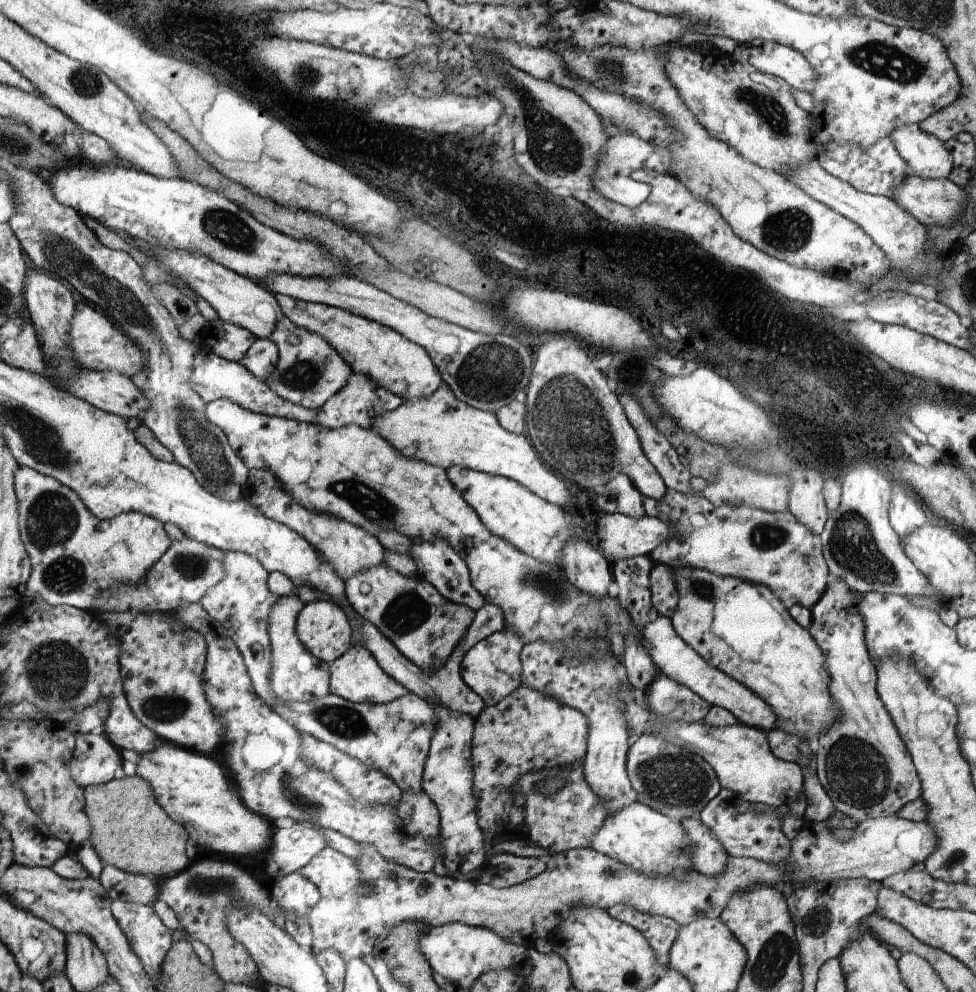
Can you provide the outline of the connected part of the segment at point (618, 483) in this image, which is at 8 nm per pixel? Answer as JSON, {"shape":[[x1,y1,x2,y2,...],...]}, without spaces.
{"shape":[[617,475,603,486,605,494,597,494,597,508,601,512,621,513,636,519,645,516,643,496,625,475]]}

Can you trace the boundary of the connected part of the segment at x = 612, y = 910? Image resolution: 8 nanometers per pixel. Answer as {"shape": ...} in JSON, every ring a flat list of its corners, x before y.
{"shape":[[627,903,610,906,606,911,619,922,628,924,645,939,660,965,668,968,668,952,680,929,680,924,661,915,639,912]]}

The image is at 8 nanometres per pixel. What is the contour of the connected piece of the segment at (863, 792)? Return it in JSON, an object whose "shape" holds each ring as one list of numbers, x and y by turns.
{"shape":[[829,579,823,594,810,608,811,618,807,630,823,653,824,666,830,678,828,693,834,705,842,711,842,718,840,715,828,729,819,733,813,743,816,777,834,810,852,818,856,823,895,815,903,805,920,798,920,780,913,761,876,691,876,668,864,645,864,626,856,609,858,598,840,579]]}

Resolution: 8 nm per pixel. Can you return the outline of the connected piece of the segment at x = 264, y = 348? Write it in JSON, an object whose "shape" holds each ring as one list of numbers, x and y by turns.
{"shape":[[256,338,238,362,264,382,278,362,278,347,269,338]]}

